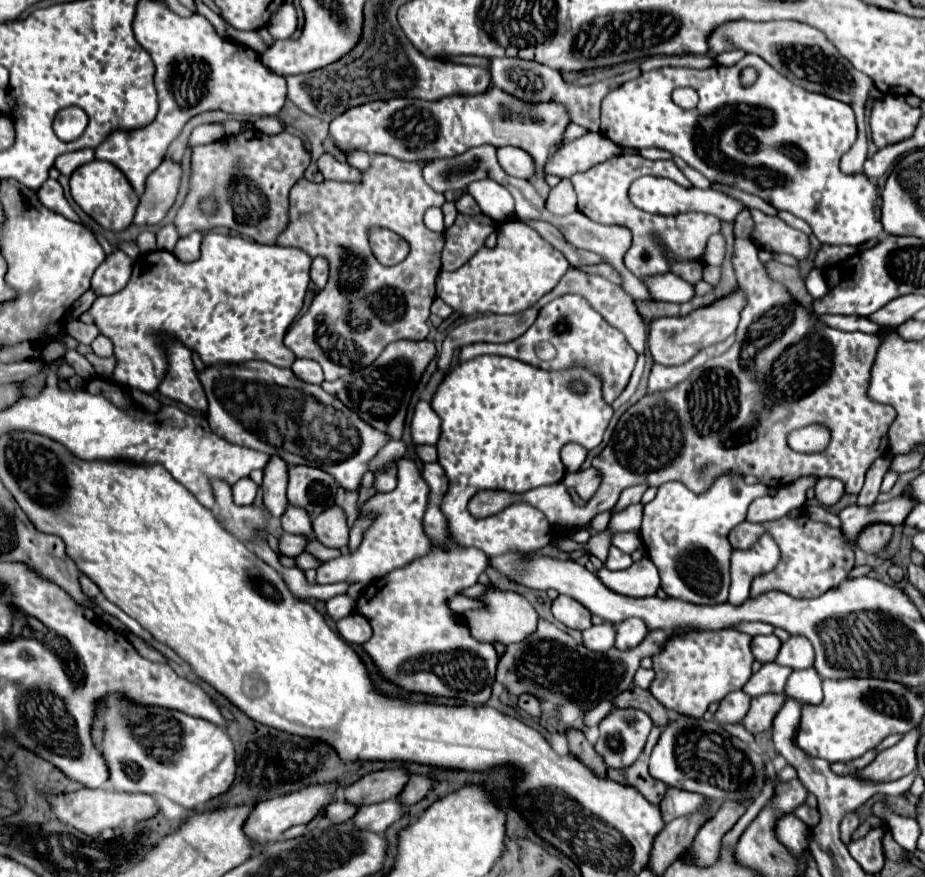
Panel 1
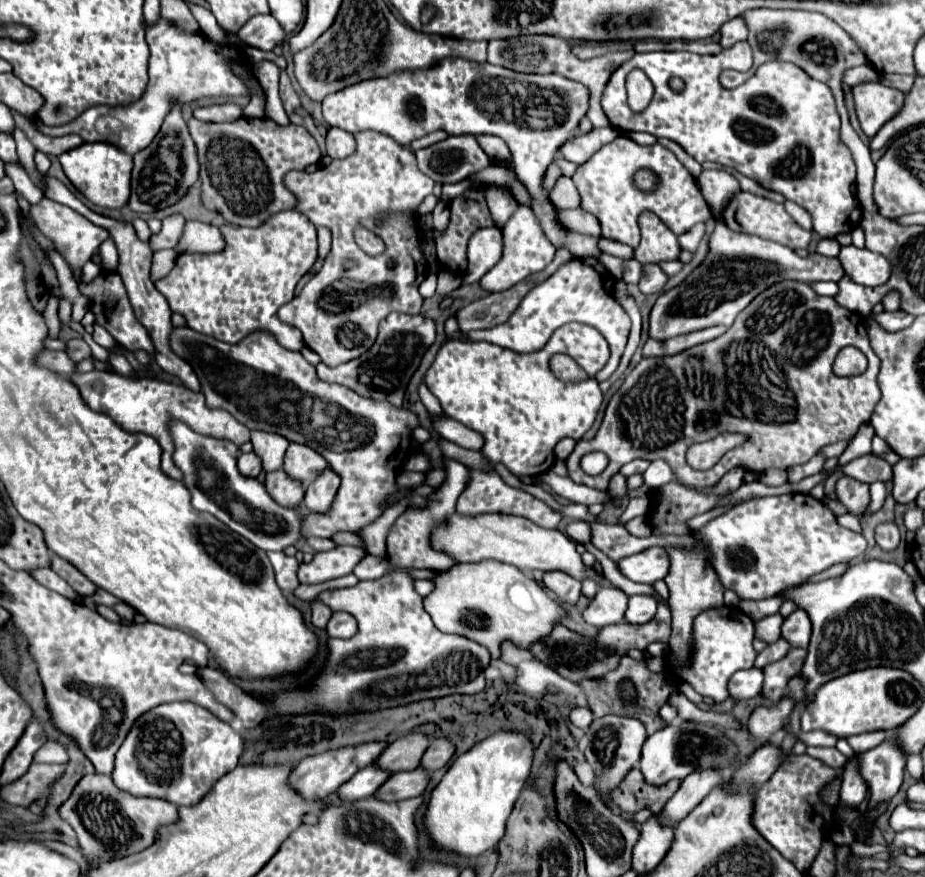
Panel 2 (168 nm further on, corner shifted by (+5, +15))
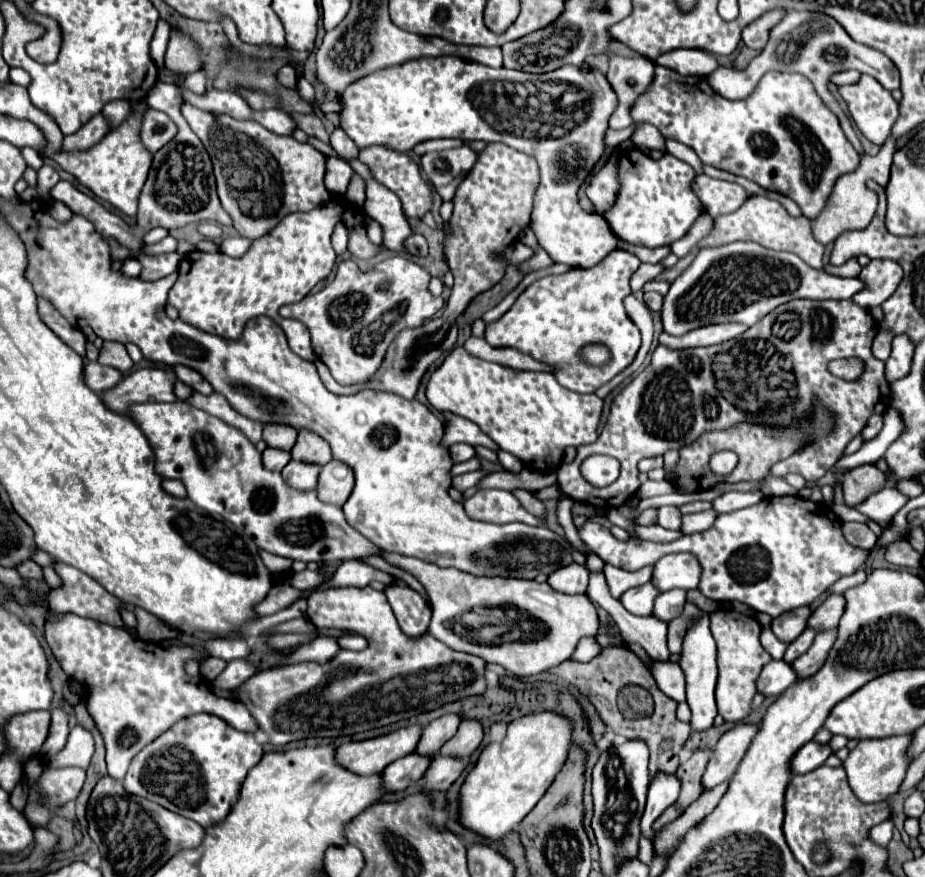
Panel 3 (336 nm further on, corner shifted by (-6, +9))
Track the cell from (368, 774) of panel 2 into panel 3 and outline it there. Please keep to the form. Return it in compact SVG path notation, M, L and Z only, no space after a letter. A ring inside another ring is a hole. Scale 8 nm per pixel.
M410 753L408 757L402 757L402 759L396 759L382 773L384 791L396 793L396 791L408 789L412 783L418 783L424 777L424 771L428 769L428 765L430 765L430 759L420 757L416 753Z

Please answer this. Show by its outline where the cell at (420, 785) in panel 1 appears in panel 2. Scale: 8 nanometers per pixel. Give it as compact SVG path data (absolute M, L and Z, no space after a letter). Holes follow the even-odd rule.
M437 737L431 741L429 749L425 751L421 759L421 767L427 771L437 771L441 769L455 753L455 745L447 737Z

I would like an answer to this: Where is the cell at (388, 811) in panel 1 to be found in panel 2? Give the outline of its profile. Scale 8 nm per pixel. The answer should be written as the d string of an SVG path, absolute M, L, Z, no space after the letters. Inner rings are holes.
M413 769L413 771L399 771L385 785L379 787L375 793L381 801L401 801L409 797L417 797L425 791L431 781L431 773L427 769Z

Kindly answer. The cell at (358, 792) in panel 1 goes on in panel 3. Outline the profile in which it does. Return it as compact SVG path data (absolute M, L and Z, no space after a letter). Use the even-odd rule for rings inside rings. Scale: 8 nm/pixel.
M444 715L440 719L434 719L432 723L428 723L422 729L422 737L418 741L416 753L424 755L424 757L432 757L440 753L440 747L454 737L456 729L460 725L460 717L458 715Z

